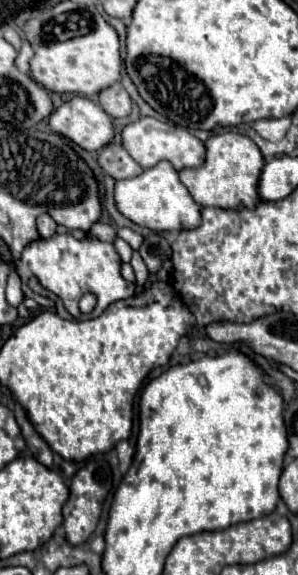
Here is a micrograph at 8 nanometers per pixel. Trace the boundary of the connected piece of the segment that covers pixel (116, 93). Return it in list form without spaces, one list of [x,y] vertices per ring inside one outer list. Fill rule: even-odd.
[[[113,84],[99,94],[99,102],[111,118],[125,118],[131,114],[131,98],[121,84]]]

